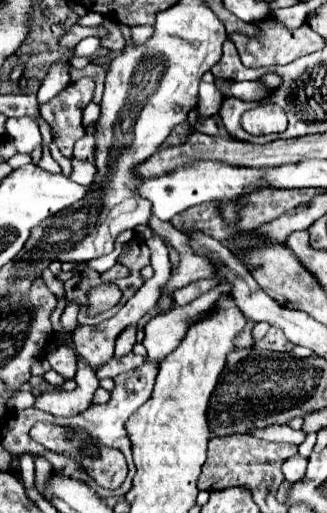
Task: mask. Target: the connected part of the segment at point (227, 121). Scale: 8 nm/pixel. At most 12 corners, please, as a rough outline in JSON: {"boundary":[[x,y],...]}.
{"boundary":[[225,99],[219,115],[233,137],[255,141],[241,127],[241,115],[257,103]]}

